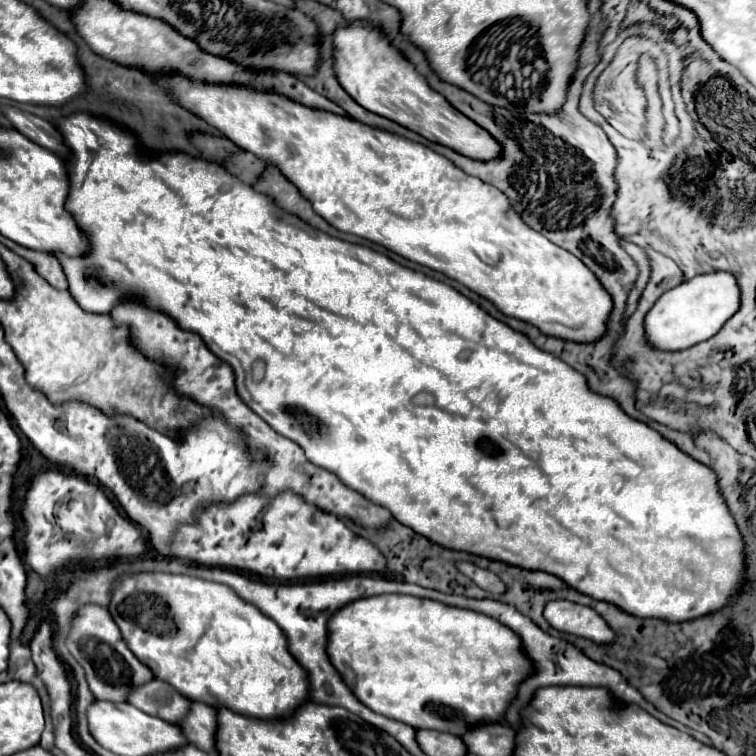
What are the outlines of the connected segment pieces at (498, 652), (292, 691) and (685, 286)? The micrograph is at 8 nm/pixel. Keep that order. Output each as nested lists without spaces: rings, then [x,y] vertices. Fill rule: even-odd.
[[[374,595],[344,605],[330,617],[326,653],[352,693],[374,713],[402,721],[414,729],[436,729],[462,735],[470,727],[496,723],[518,683],[530,673],[518,635],[496,619],[432,599],[412,595]]]
[[[124,573],[122,577],[118,577],[112,583],[110,589],[110,615],[114,619],[114,623],[120,627],[120,633],[128,645],[128,649],[146,665],[152,669],[154,677],[170,683],[178,693],[182,693],[184,697],[192,699],[192,701],[202,701],[206,705],[212,707],[228,707],[236,713],[242,713],[246,717],[258,717],[258,719],[276,719],[276,717],[286,717],[290,715],[298,705],[302,705],[308,699],[308,681],[306,681],[306,671],[298,665],[298,661],[290,655],[288,645],[286,645],[286,637],[282,633],[282,629],[270,619],[266,617],[262,611],[256,609],[256,605],[246,603],[244,599],[240,599],[230,587],[222,585],[222,583],[214,583],[214,581],[206,581],[206,579],[196,579],[196,577],[186,577],[186,575],[174,575],[174,573]]]
[[[716,271],[698,275],[666,291],[644,317],[644,335],[652,349],[682,351],[716,335],[722,325],[738,311],[738,283],[730,273]]]

